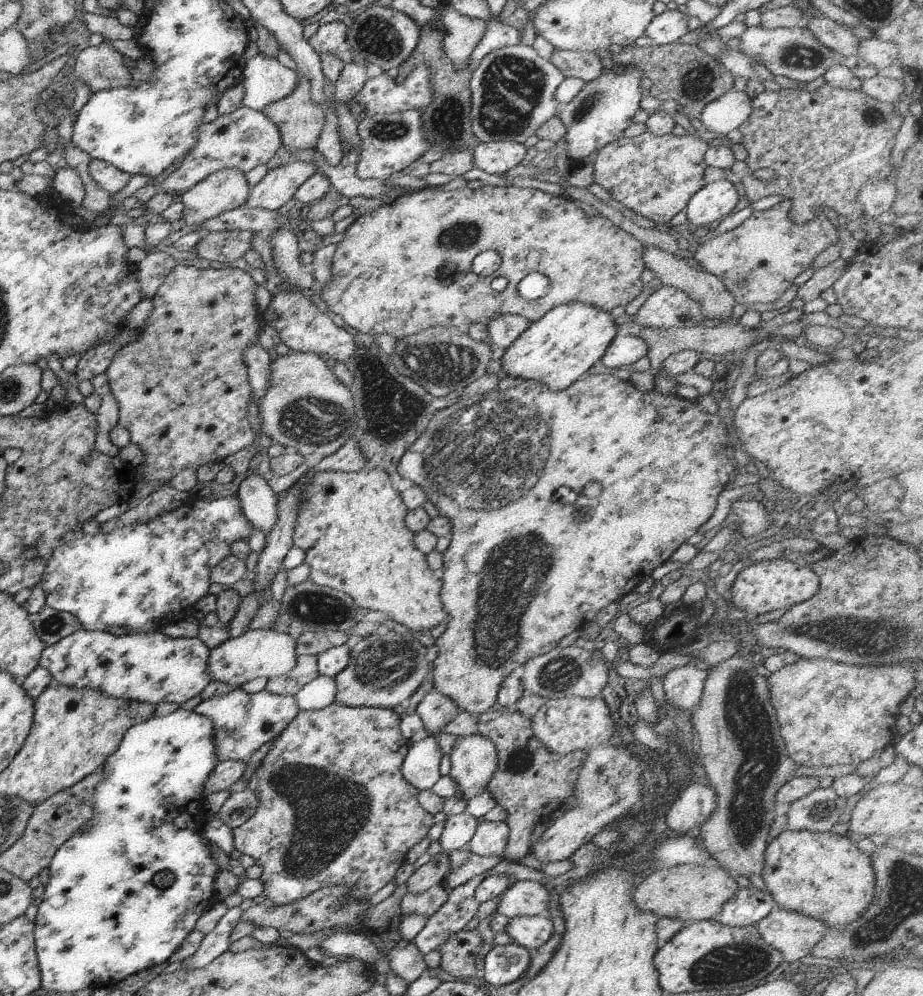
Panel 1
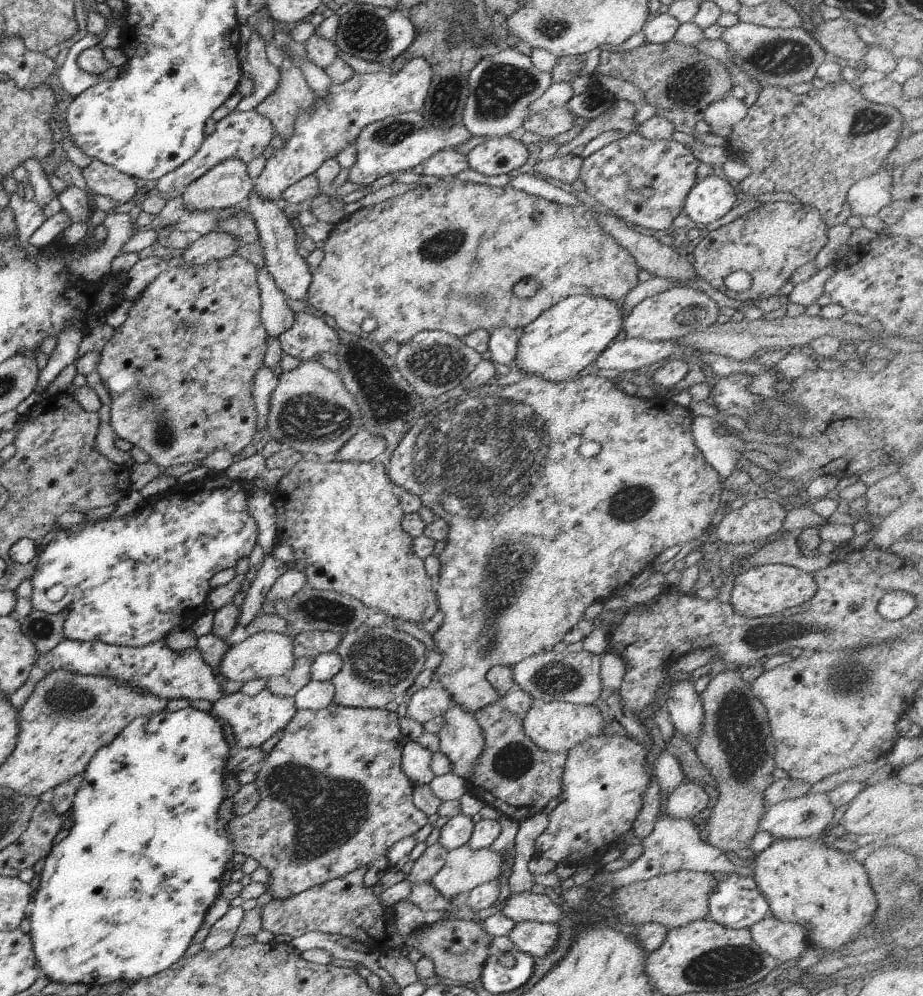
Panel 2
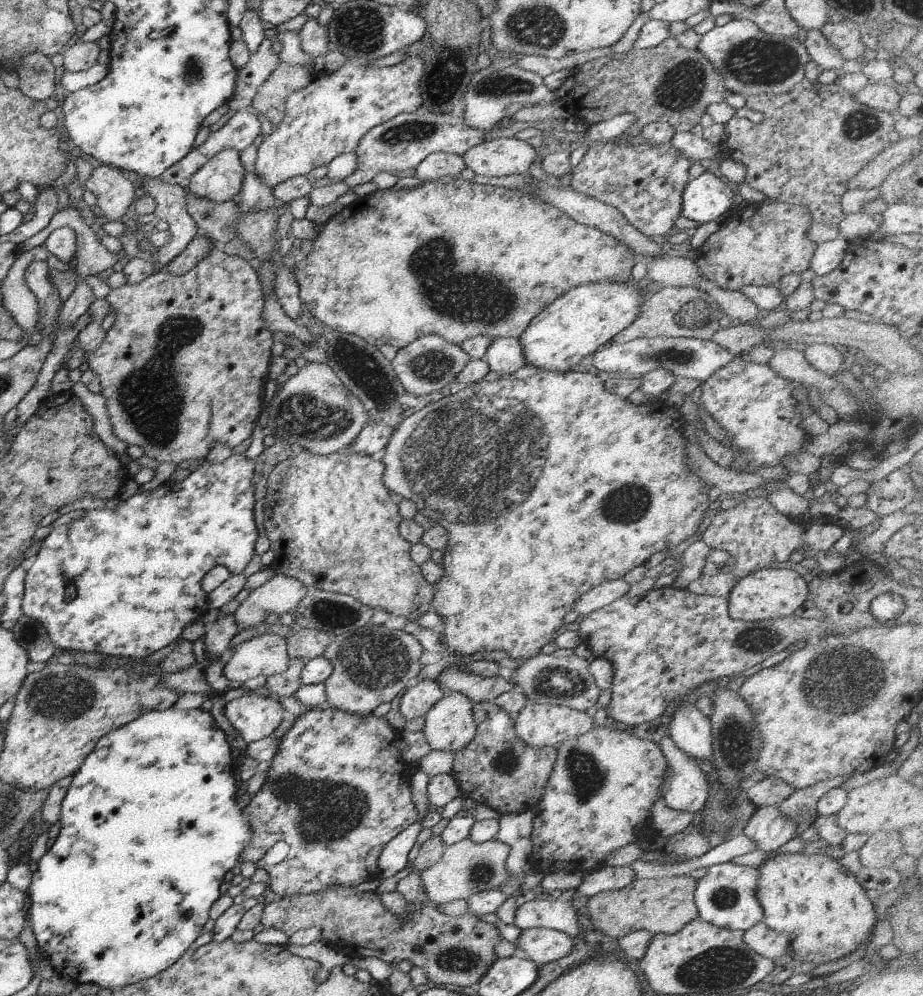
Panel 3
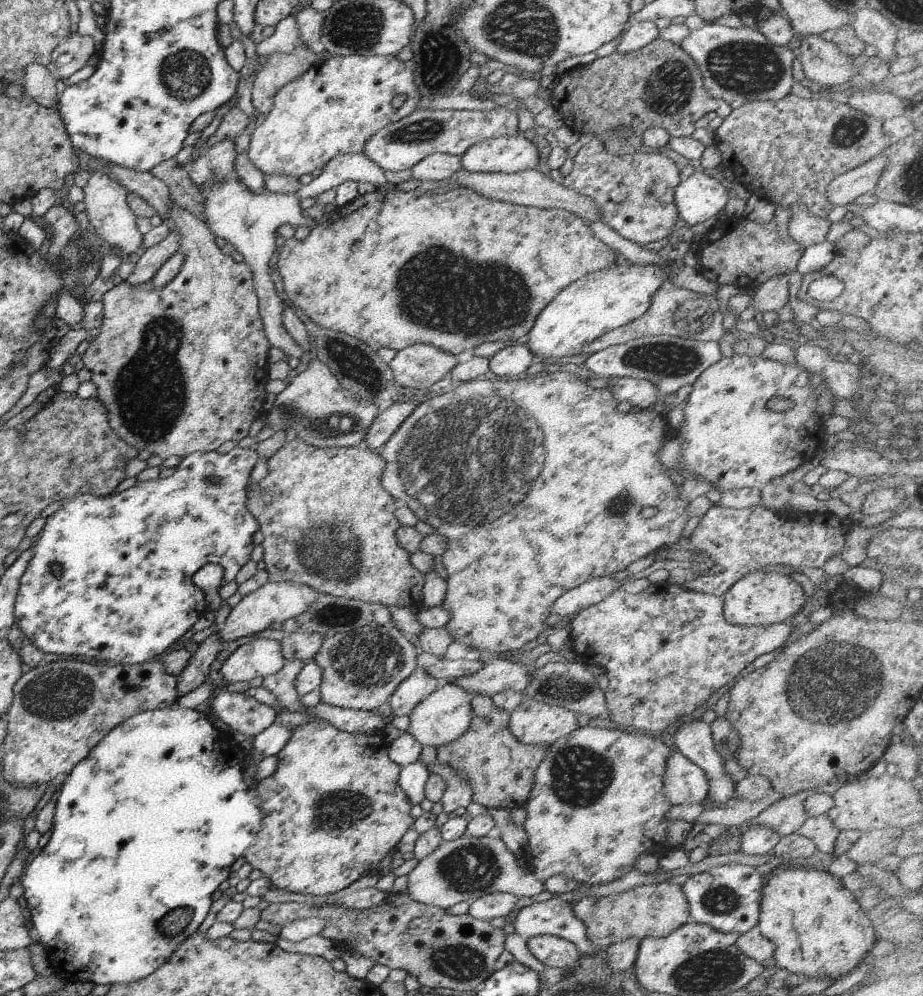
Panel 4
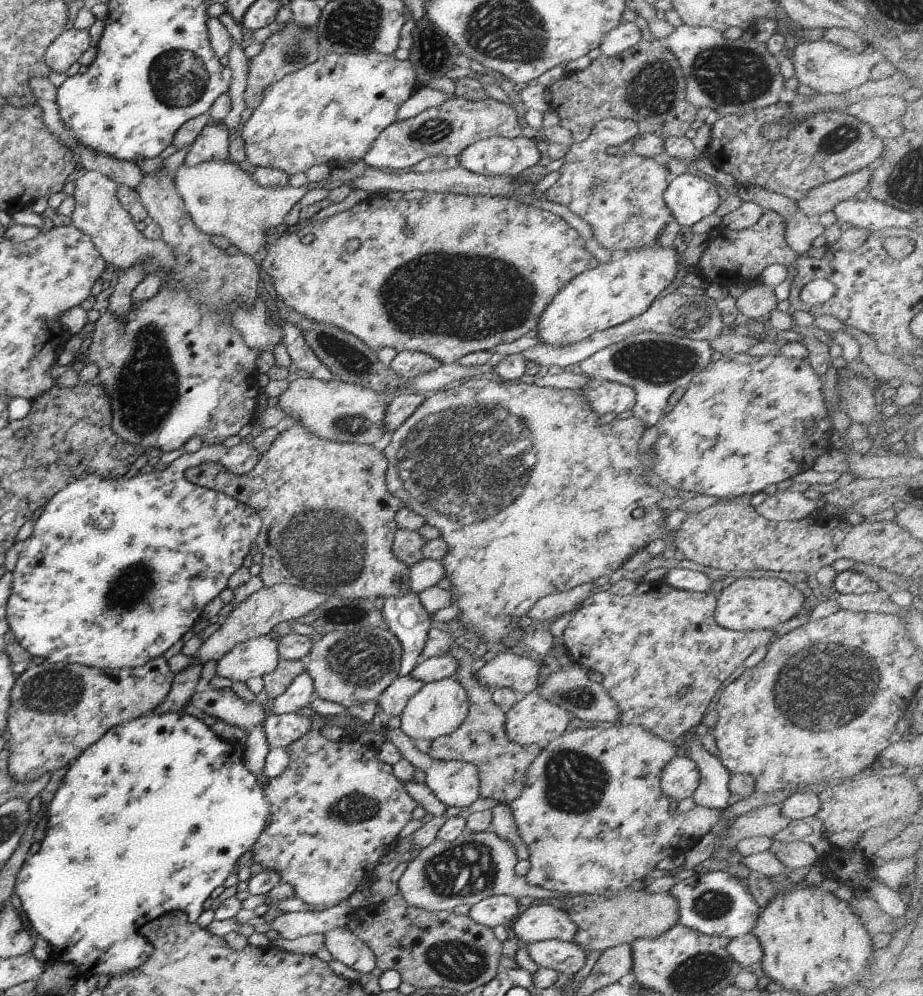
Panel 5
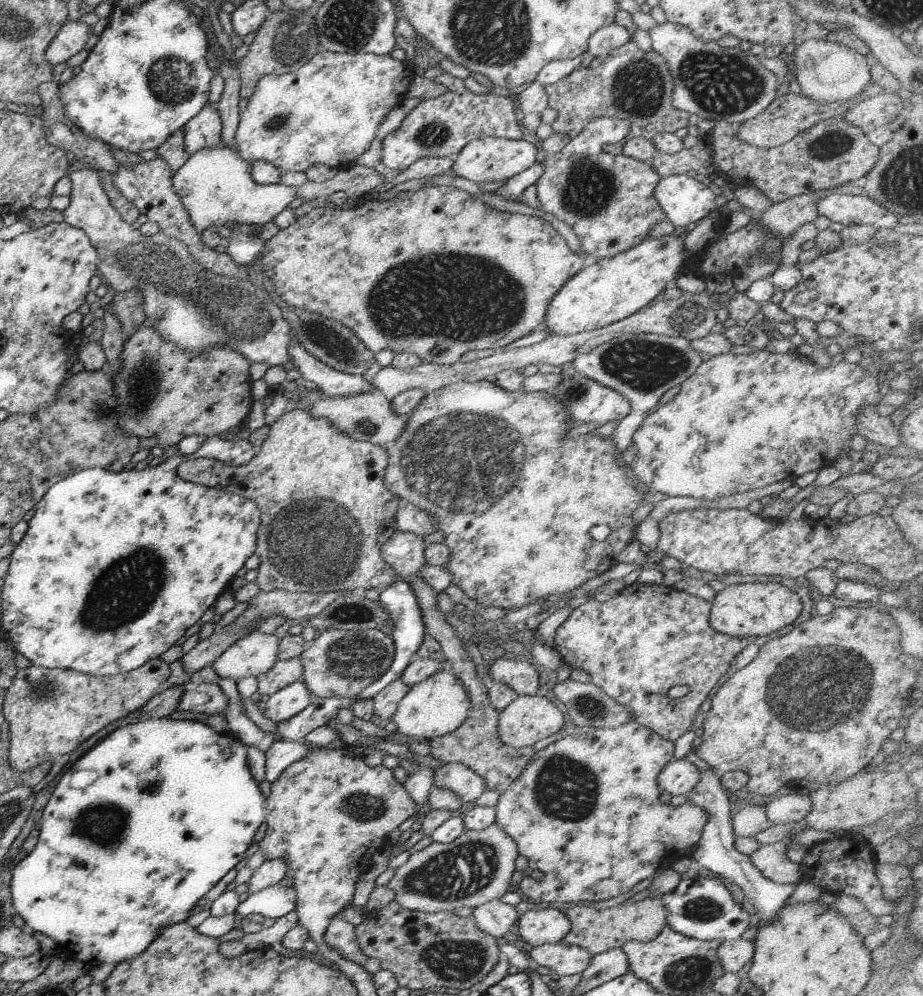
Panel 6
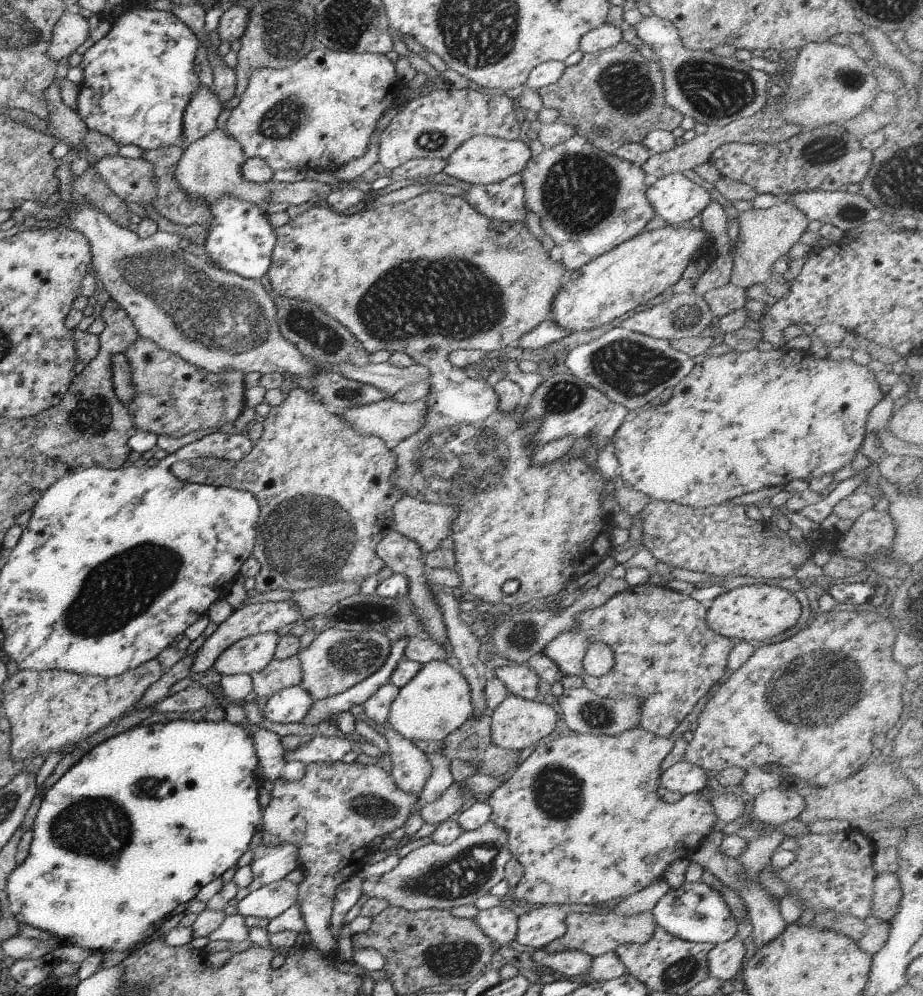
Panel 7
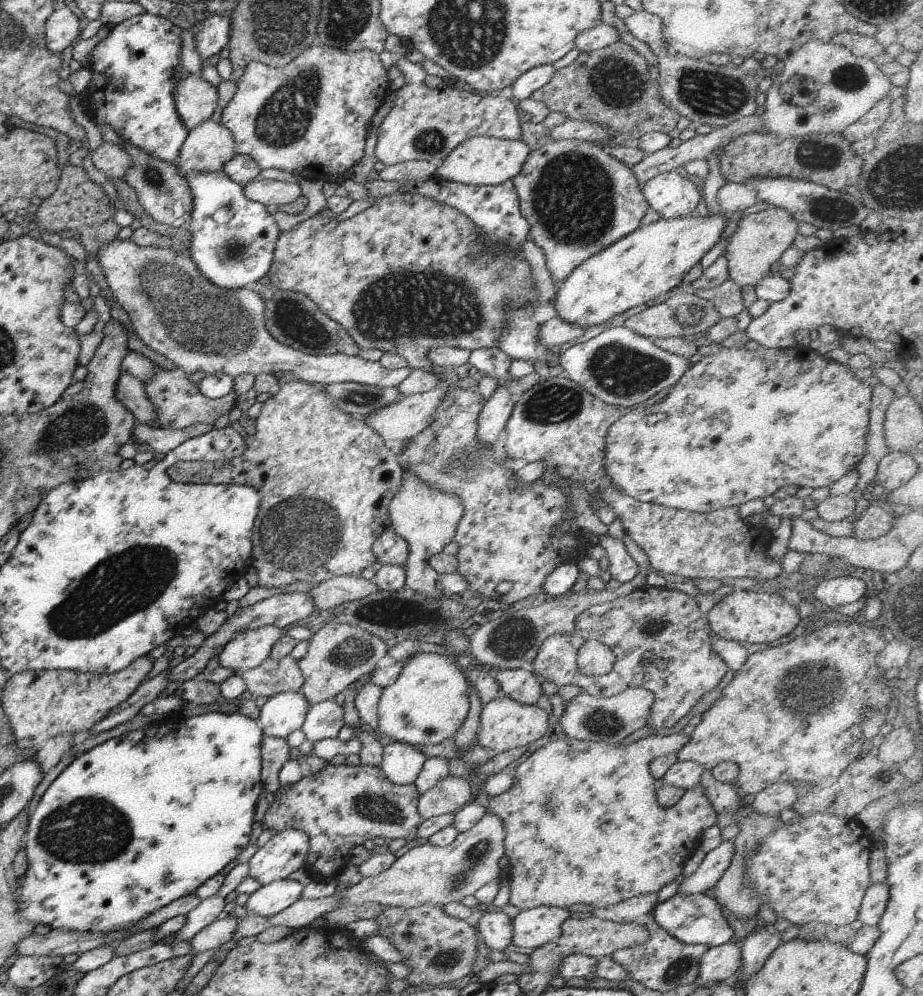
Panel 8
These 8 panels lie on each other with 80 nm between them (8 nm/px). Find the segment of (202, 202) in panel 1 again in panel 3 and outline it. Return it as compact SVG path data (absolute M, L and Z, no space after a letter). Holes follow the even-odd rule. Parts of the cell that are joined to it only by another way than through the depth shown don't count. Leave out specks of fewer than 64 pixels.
M223 148L189 176L187 190L197 198L226 202L239 195L243 174L238 153L233 148Z

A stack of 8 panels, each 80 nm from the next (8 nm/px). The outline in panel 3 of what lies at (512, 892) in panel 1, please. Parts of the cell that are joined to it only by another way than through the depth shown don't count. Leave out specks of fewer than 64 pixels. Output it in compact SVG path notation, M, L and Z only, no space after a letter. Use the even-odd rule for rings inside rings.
M563 894L553 900L528 900L521 904L513 914L513 925L520 930L547 928L563 932L575 942L582 932L577 915L576 907Z

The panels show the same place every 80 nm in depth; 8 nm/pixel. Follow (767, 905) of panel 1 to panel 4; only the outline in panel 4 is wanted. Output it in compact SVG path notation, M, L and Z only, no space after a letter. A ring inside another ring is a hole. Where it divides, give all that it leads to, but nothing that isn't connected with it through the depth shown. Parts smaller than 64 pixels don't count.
M727 864L715 866L709 872L691 876L681 884L685 894L689 916L687 923L707 924L709 928L721 934L745 934L757 925L761 876L754 866L745 864Z

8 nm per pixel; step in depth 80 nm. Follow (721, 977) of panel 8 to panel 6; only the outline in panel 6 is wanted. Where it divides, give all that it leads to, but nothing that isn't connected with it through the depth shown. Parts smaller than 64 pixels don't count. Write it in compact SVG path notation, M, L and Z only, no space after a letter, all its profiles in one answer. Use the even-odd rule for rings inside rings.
M750 935L731 939L720 943L715 950L717 962L721 964L723 972L737 973L747 962L751 961L754 952L754 942Z

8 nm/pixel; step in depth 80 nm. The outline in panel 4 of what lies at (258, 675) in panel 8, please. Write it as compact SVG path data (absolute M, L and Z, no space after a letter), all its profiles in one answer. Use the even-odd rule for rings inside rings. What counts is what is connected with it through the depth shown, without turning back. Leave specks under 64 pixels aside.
M284 660L284 666L272 676L262 679L262 687L272 693L284 706L292 706L297 701L294 683L304 662L299 660Z

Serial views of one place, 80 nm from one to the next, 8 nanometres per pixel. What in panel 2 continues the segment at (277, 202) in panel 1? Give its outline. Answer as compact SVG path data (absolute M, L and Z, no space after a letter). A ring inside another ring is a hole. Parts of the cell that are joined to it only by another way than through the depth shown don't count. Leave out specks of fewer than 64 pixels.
M413 58L405 62L396 74L391 74L387 70L373 72L372 74L351 74L349 80L345 82L331 82L331 88L325 98L317 98L311 102L309 112L297 112L295 124L293 124L293 134L285 138L281 148L276 149L265 159L263 169L259 176L252 181L252 190L265 200L275 200L281 197L283 190L289 188L291 184L314 174L317 168L328 159L334 158L349 144L354 144L358 134L369 124L379 120L385 120L391 116L397 116L409 111L421 111L425 94L429 89L429 66L423 58Z

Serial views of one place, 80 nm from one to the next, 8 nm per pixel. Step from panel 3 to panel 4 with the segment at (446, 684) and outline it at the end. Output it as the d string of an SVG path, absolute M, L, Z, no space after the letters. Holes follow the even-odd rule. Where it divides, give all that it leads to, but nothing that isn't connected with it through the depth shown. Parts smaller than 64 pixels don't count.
M494 657L484 668L473 675L450 680L469 695L486 695L492 698L498 693L513 690L522 693L529 686L531 667L519 662Z

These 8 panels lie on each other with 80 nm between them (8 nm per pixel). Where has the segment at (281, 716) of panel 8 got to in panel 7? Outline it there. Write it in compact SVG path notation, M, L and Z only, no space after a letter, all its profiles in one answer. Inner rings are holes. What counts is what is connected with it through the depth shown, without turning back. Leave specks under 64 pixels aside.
M300 685L282 688L269 697L262 709L263 715L279 724L295 724L309 710L312 701L310 694Z

